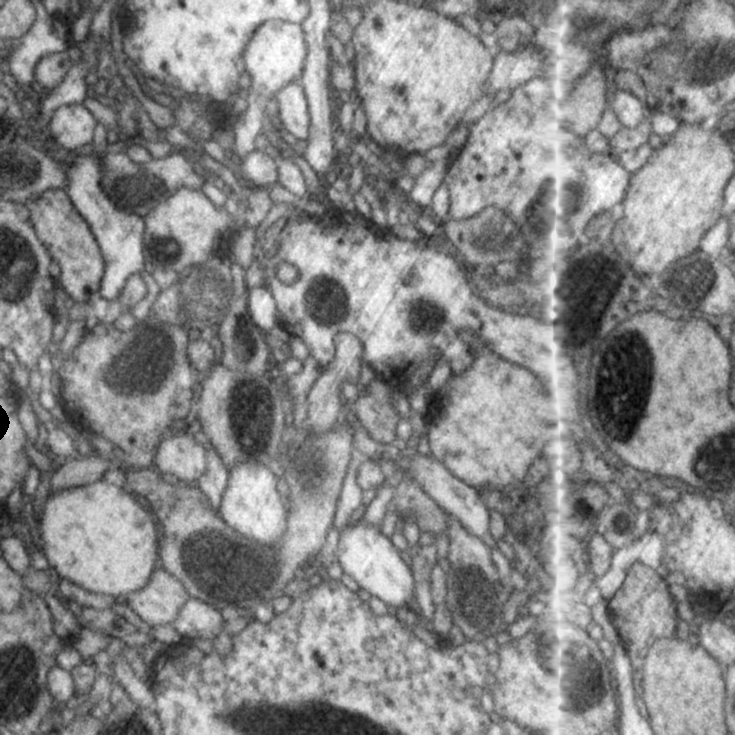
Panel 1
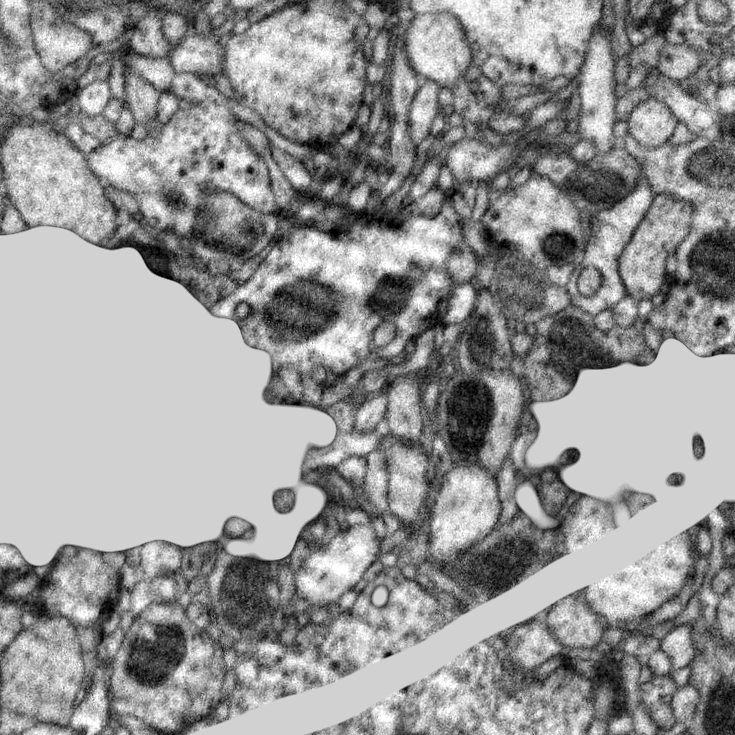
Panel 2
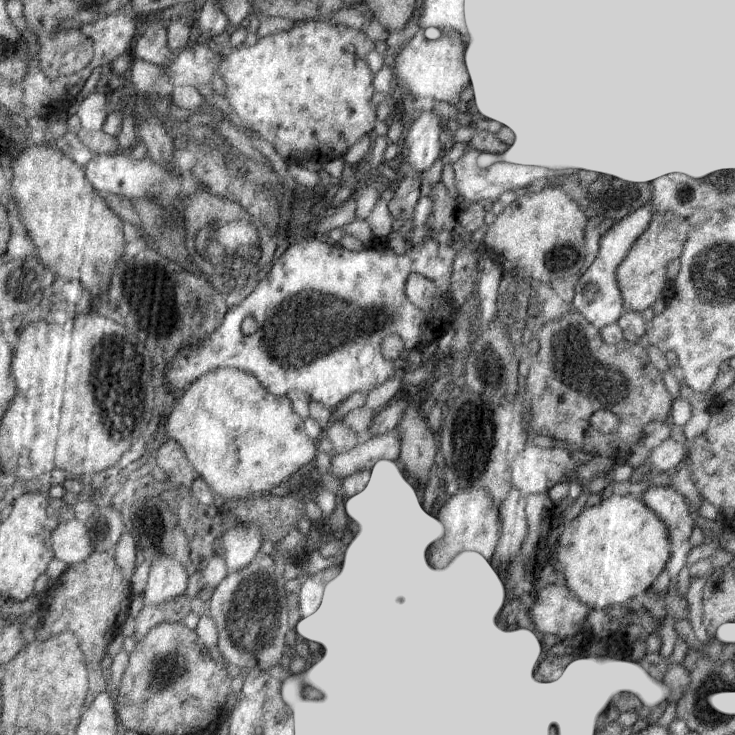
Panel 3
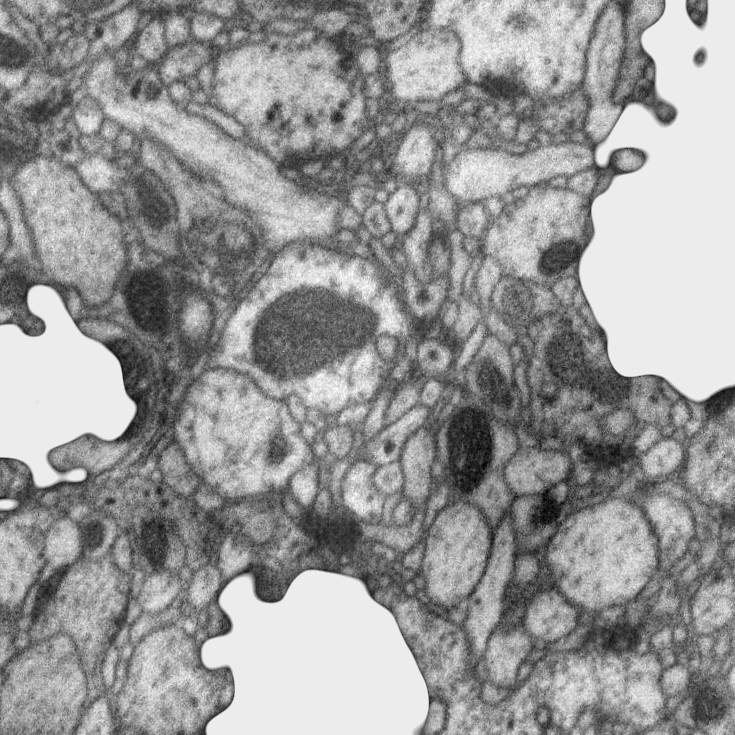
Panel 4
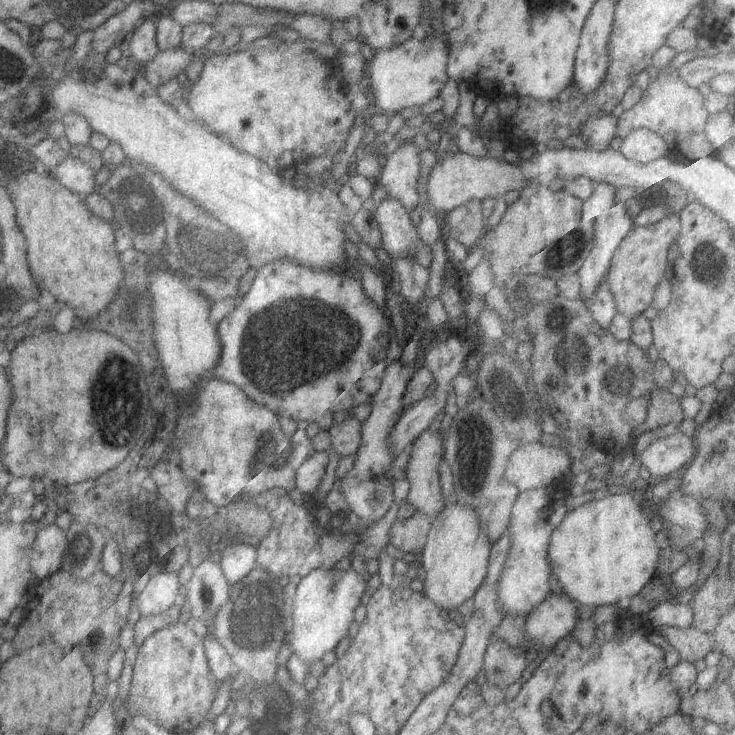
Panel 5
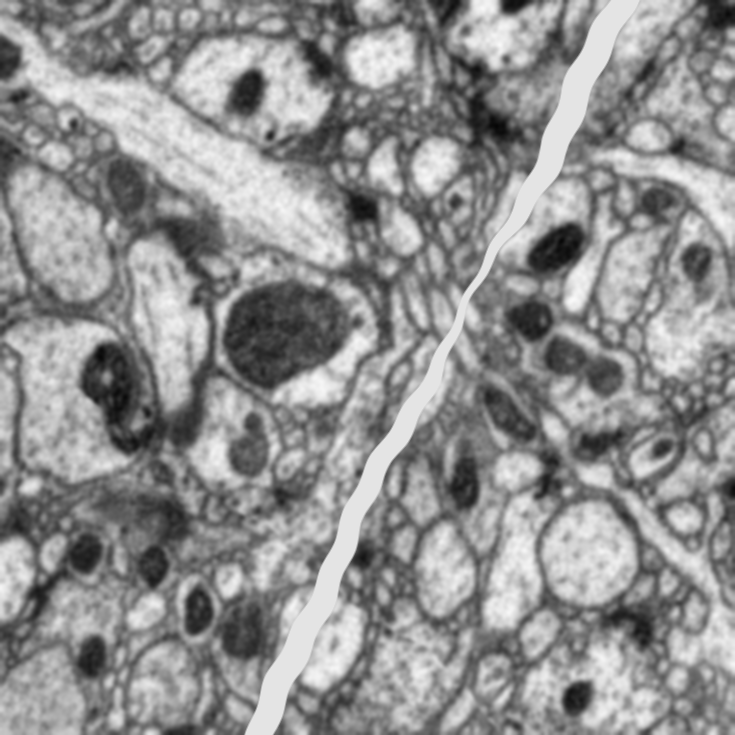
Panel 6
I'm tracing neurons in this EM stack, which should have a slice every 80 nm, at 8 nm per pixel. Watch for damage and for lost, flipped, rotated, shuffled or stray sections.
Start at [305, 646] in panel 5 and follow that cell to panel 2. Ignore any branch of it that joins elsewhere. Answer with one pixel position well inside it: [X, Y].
[337, 565]

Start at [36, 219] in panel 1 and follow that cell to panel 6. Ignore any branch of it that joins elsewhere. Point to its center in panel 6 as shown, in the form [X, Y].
[628, 271]

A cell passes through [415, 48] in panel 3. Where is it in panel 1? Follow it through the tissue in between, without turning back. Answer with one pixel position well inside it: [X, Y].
[275, 55]

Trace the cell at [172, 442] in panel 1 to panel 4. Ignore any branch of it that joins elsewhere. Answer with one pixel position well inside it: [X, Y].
[531, 471]

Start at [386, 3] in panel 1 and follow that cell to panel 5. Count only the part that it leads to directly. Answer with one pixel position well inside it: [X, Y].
[283, 105]

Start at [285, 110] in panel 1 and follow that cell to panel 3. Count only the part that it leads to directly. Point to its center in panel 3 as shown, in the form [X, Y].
[421, 148]

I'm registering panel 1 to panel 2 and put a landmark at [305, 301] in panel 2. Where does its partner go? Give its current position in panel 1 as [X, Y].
[421, 309]

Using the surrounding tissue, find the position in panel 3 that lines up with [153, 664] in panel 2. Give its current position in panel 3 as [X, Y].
[161, 678]

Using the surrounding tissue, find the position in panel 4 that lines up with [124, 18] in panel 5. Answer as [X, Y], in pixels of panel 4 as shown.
[132, 12]

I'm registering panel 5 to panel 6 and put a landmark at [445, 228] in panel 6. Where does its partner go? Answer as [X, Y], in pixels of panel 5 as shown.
[451, 245]

